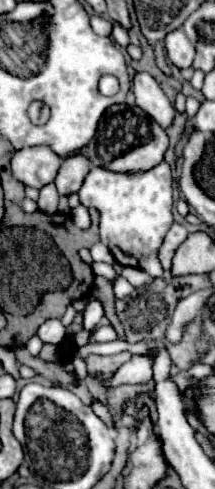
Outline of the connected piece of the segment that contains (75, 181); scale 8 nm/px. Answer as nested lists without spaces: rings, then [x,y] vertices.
[[[75,154],[75,156],[65,158],[59,172],[57,172],[57,176],[55,176],[57,192],[61,196],[69,196],[69,194],[77,192],[89,170],[91,170],[91,162],[85,156]]]

